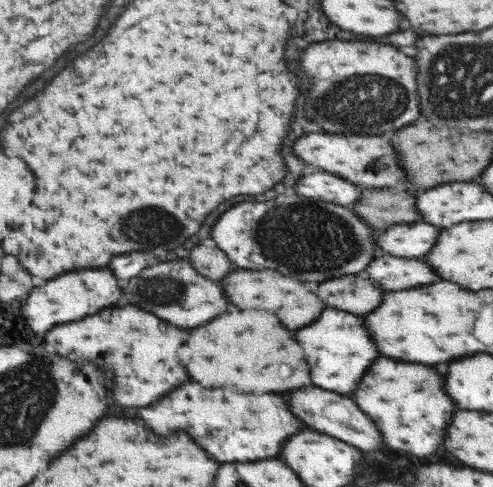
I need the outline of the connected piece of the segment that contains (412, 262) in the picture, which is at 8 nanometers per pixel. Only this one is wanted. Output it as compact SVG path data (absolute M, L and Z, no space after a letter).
M390 253L376 256L361 275L374 280L387 291L414 288L418 284L432 284L442 278L423 257L398 257Z

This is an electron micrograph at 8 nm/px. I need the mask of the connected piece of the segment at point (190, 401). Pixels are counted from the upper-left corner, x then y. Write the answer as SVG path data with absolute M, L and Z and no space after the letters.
M194 382L182 384L164 400L150 404L148 408L138 408L138 418L144 420L146 426L150 426L154 432L160 432L168 436L174 430L186 430L208 454L212 454L218 462L254 462L262 458L274 458L282 450L284 442L300 432L304 424L290 412L290 404L282 394L242 394L242 392L230 392L228 388L202 388Z

